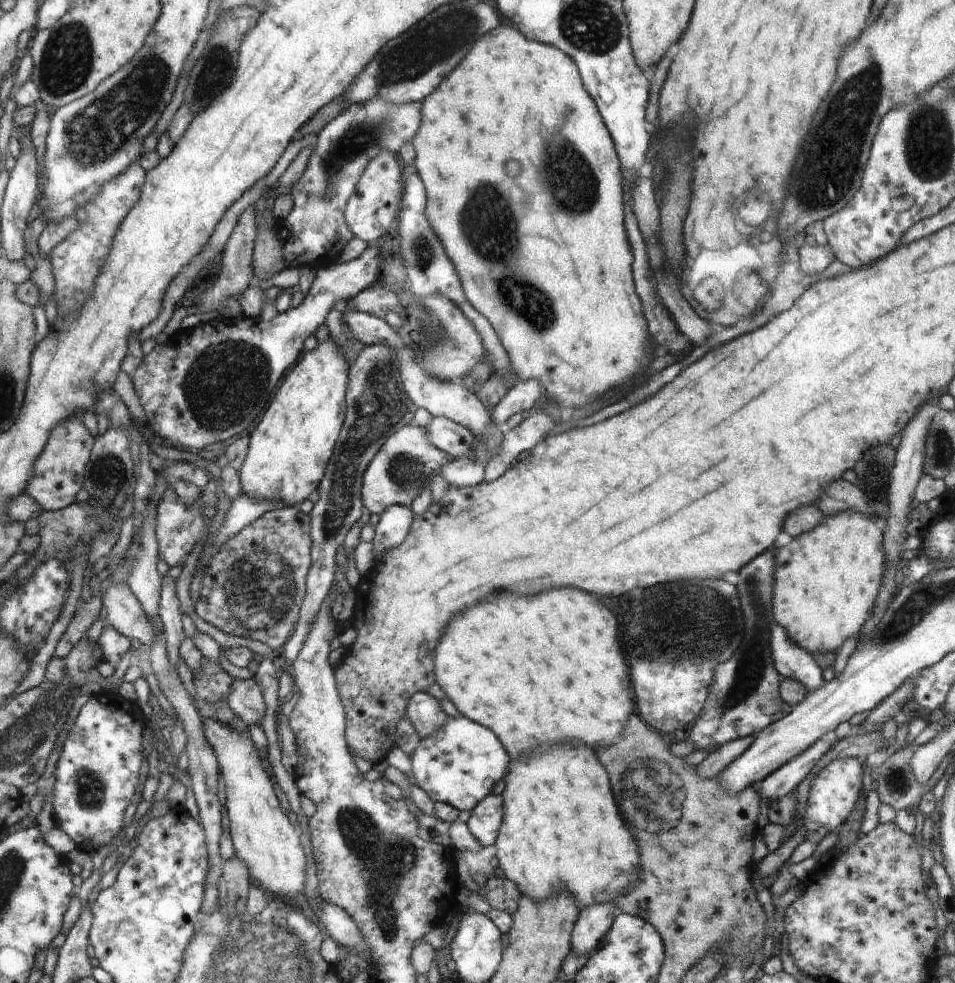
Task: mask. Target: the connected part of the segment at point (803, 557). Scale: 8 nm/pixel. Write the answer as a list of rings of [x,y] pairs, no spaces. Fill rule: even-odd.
[[[840,512],[834,516],[825,516],[824,522],[814,530],[792,538],[786,546],[776,548],[778,552],[778,588],[774,588],[773,612],[776,622],[786,630],[786,634],[800,648],[811,654],[825,653],[840,648],[840,644],[856,634],[868,614],[872,602],[879,596],[884,566],[884,546],[882,530],[870,520],[866,513]]]

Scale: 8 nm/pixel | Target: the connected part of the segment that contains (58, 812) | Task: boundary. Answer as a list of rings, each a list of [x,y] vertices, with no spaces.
[[[116,691],[94,694],[81,708],[76,723],[64,742],[64,752],[57,766],[53,805],[58,827],[64,829],[78,842],[79,850],[100,851],[102,846],[107,845],[121,833],[128,833],[128,829],[124,826],[124,816],[128,806],[135,802],[138,796],[140,770],[144,764],[142,742],[148,720],[137,702],[124,698]]]

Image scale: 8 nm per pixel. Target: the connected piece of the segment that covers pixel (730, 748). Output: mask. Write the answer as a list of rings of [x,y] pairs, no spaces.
[[[755,735],[736,738],[717,747],[696,767],[698,776],[702,778],[714,778],[730,766],[730,763],[738,758],[754,742]]]

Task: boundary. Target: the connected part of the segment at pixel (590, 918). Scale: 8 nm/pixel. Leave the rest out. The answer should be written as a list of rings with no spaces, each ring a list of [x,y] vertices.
[[[604,902],[604,904],[590,904],[588,908],[580,910],[580,918],[573,927],[572,945],[573,951],[578,956],[586,956],[599,948],[602,938],[606,937],[614,922],[617,913],[616,904],[613,902]]]

